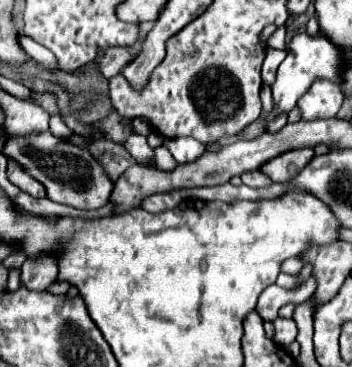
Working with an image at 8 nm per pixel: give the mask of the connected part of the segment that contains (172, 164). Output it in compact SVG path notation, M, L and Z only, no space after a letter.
M165 146L155 148L155 162L157 162L159 170L175 170L177 168L175 158L171 156L171 152Z

